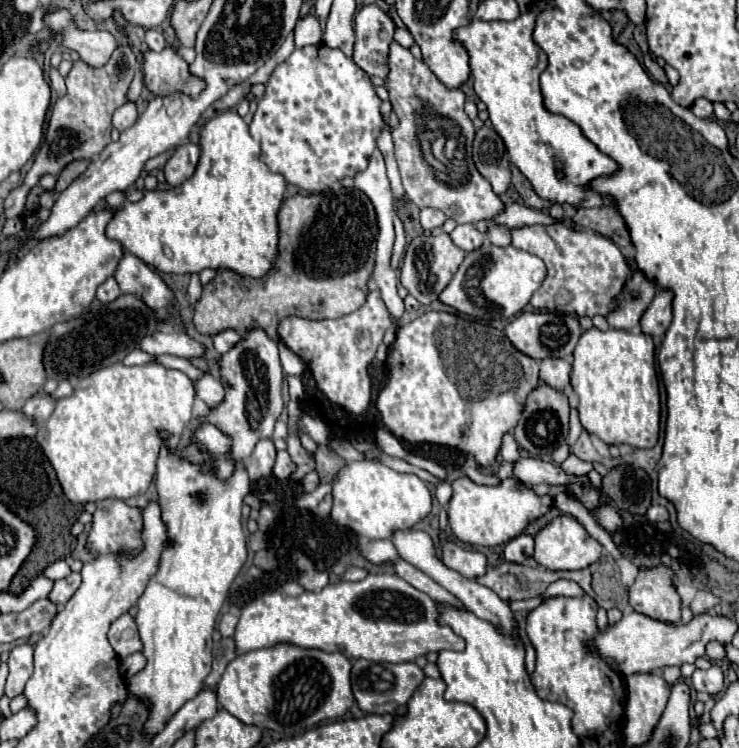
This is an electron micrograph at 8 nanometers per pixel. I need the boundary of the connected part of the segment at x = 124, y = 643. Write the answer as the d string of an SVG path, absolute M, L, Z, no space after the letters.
M122 614L118 620L112 622L110 632L108 632L108 640L120 658L126 658L126 656L142 650L138 626L130 614Z

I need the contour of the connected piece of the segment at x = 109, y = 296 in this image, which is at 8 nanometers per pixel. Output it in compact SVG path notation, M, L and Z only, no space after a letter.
M114 276L106 278L100 286L98 286L98 292L96 292L96 298L100 302L114 302L118 296L120 296L120 288L118 288L118 282L114 280Z

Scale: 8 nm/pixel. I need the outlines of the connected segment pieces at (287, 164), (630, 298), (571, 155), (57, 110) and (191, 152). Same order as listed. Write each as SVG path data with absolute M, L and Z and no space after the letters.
M320 42L316 46L296 48L274 68L250 122L250 134L262 144L260 158L270 172L278 172L286 182L316 194L332 182L340 182L346 176L354 178L358 172L366 170L366 164L376 150L376 138L382 128L386 128L380 104L382 100L378 98L370 76L362 72L362 68L358 68L342 50L326 48L326 44Z
M626 258L626 260L628 260L628 266L632 270L632 276L626 280L622 292L616 296L616 310L612 310L606 316L606 320L612 328L636 330L642 314L650 306L658 288L654 284L654 280L646 278L644 272L640 272L636 268L634 258Z
M536 12L520 14L512 22L472 20L454 32L470 54L470 70L478 98L488 106L494 130L504 140L510 162L532 182L536 194L544 200L580 208L590 192L590 182L598 176L618 172L618 162L602 154L576 126L564 116L546 110L540 92L540 74L548 66L548 58L532 40Z
M118 44L118 48L112 52L110 60L102 68L90 68L90 64L86 64L82 60L76 60L72 64L72 70L66 76L66 94L62 98L58 98L52 106L48 130L46 130L44 142L34 158L34 164L28 170L24 182L18 188L14 188L4 202L6 218L14 218L24 212L26 196L38 184L40 176L44 176L44 174L58 176L70 162L92 160L104 150L104 146L110 144L112 114L116 108L120 108L124 102L128 102L128 98L126 98L128 88L130 88L134 74L138 72L138 68L140 68L140 62L130 44Z
M186 142L186 144L178 146L164 166L166 182L170 186L180 186L182 182L186 182L196 170L198 158L200 158L200 148L196 144Z

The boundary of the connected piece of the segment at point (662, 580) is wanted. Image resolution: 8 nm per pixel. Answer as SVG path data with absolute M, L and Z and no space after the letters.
M640 568L636 582L630 586L630 606L654 620L666 624L680 622L680 596L672 586L674 572L670 568Z

